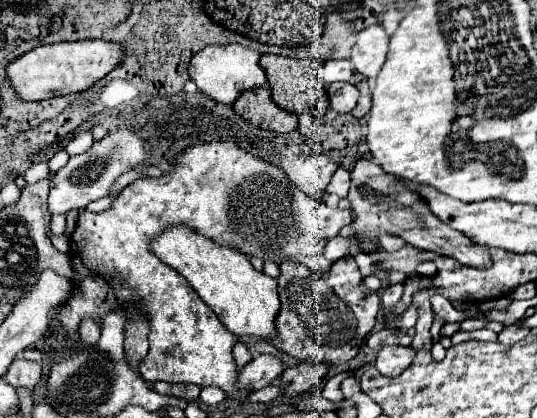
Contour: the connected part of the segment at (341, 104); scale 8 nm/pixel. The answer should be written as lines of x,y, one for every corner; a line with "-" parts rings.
333,82
329,86
329,98
331,98
331,108
339,114
347,114
355,108
359,90
355,84
349,82

